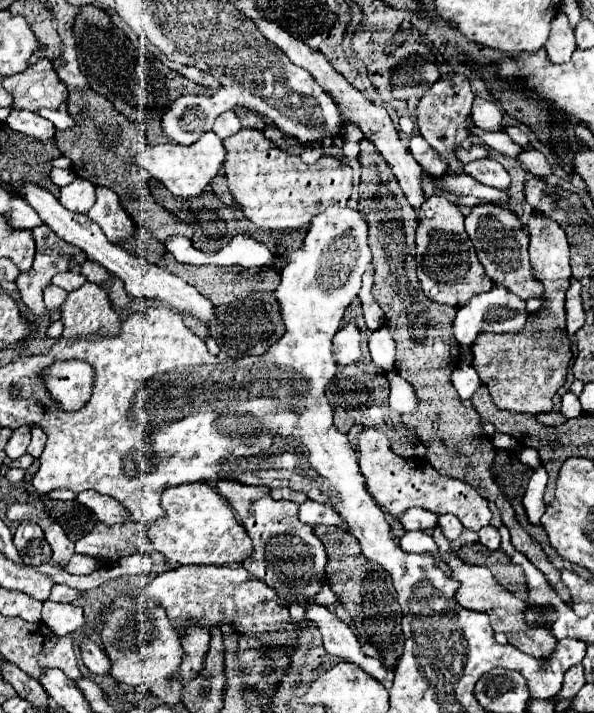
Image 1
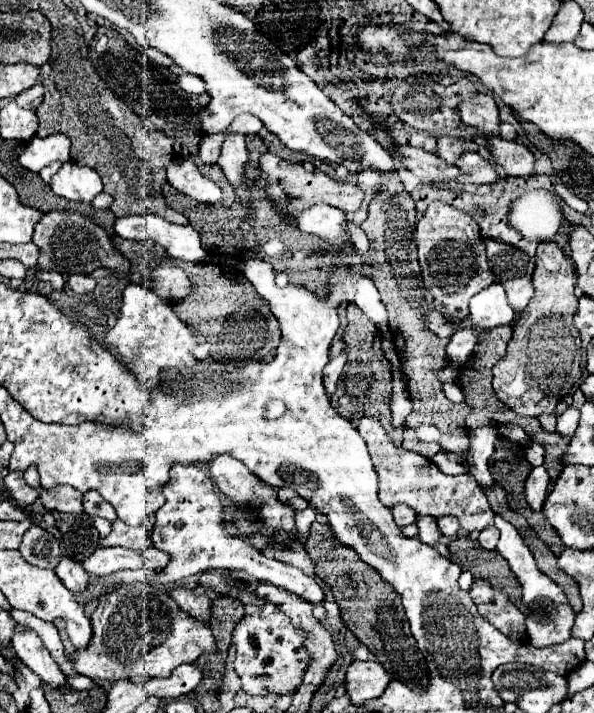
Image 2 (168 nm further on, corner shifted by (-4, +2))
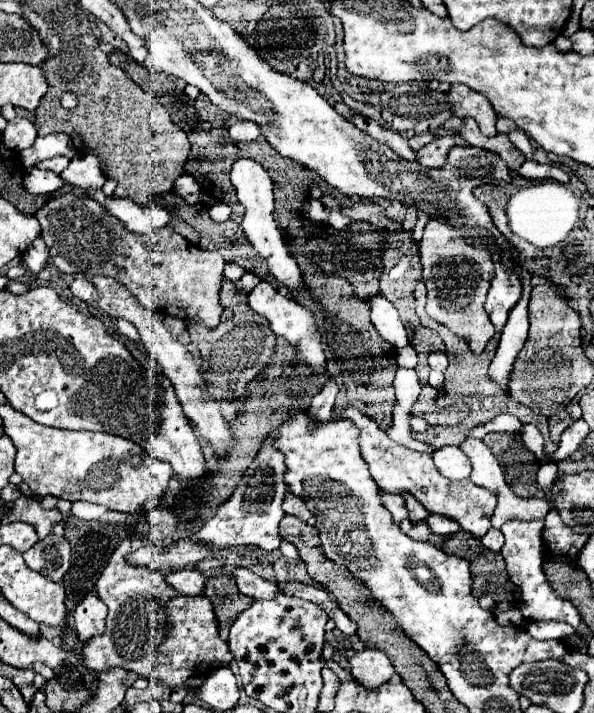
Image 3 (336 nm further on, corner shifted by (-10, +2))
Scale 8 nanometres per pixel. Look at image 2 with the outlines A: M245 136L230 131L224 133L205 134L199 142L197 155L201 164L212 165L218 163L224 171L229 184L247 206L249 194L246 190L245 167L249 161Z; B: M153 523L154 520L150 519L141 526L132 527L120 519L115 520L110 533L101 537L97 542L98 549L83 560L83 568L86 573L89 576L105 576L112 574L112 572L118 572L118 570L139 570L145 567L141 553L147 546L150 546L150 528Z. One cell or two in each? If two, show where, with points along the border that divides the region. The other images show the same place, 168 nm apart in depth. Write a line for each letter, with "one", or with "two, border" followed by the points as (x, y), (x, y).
A: two, border (223, 133), (220, 148), (217, 162)
B: two, border (98, 547), (124, 546), (135, 549), (140, 553)

